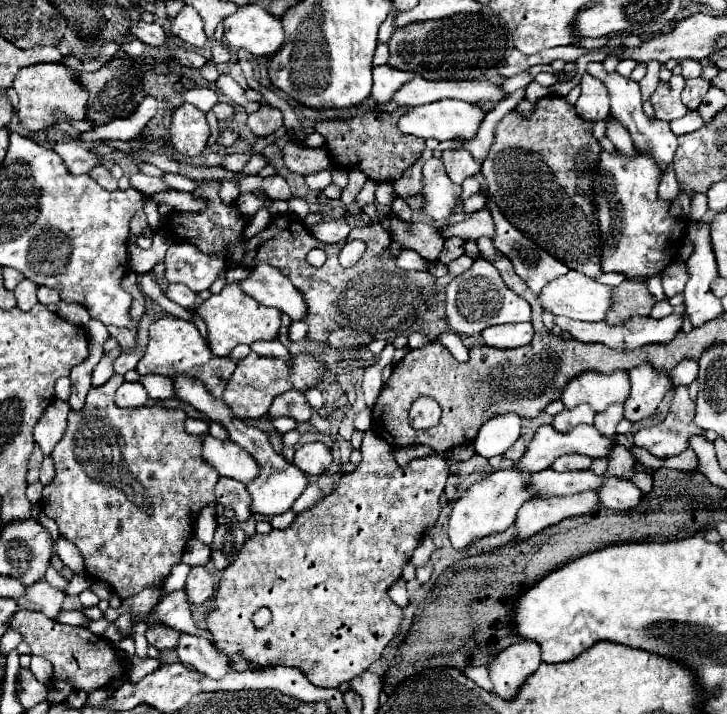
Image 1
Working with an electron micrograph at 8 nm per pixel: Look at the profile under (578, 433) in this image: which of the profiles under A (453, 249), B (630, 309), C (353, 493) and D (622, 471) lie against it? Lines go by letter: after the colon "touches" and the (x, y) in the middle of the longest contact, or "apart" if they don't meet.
A: apart
B: apart
C: apart
D: touches (611, 448)

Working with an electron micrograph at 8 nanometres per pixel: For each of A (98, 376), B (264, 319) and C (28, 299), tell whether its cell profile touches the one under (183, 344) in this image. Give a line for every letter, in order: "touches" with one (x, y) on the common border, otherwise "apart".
A: touches (114, 360)
B: touches (212, 352)
C: apart

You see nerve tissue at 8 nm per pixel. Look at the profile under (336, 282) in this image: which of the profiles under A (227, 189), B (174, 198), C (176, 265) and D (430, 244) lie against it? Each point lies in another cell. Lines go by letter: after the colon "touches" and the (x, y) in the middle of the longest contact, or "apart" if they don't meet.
A: touches (219, 195)
B: touches (195, 211)
C: touches (202, 250)
D: touches (389, 247)

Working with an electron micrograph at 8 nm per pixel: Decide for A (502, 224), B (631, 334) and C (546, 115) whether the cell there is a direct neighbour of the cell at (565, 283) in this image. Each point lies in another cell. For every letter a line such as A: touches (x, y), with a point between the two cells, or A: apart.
A: touches (553, 279)
B: touches (579, 320)
C: touches (582, 273)

